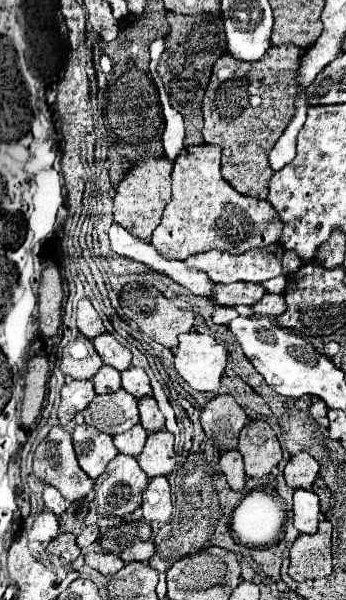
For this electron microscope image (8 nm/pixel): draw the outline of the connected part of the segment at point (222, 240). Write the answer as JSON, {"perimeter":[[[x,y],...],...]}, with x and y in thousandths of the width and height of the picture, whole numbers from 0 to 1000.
{"perimeter":[[[558,242],[535,245],[517,262],[500,268],[494,285],[494,335],[477,342],[471,365],[460,378],[442,385],[436,405],[448,415],[477,425],[483,432],[540,432],[564,422],[592,422],[610,415],[662,418],[662,422],[708,422],[737,412],[772,412],[806,402],[818,378],[806,372],[806,362],[795,358],[795,348],[754,332],[725,332],[714,325],[691,325],[662,305],[639,295],[639,252],[621,242]]]}

